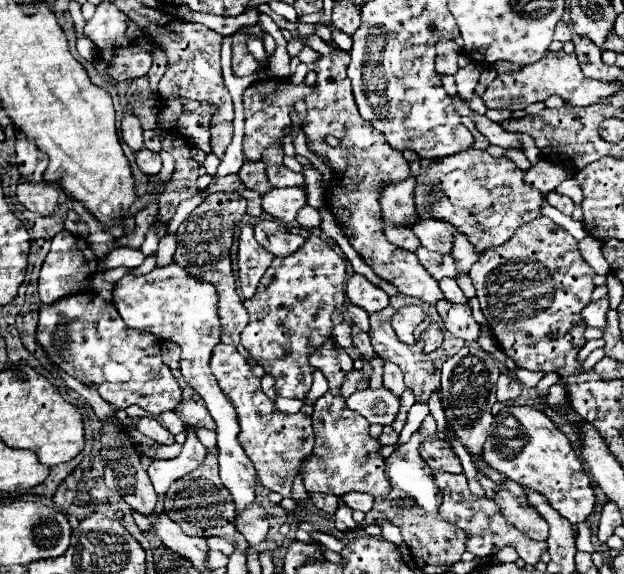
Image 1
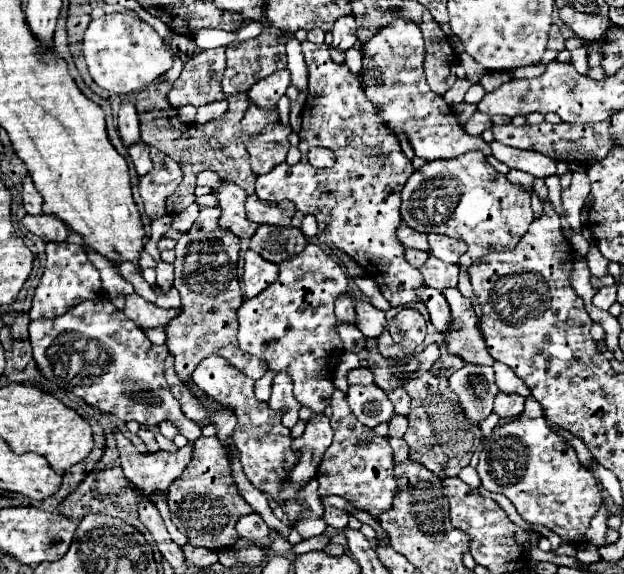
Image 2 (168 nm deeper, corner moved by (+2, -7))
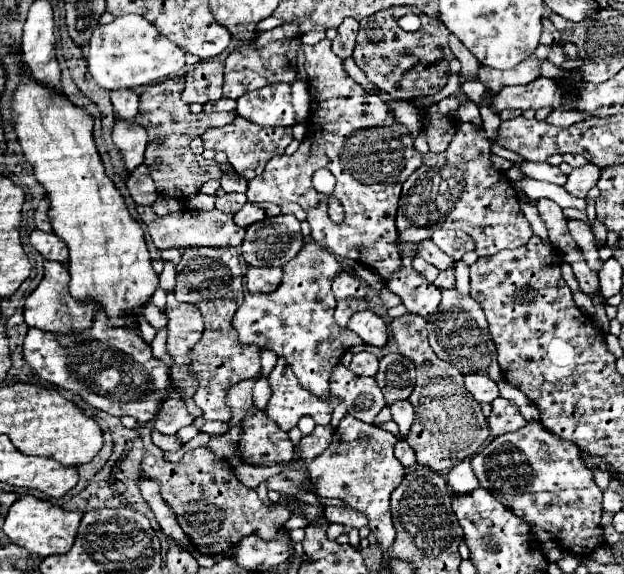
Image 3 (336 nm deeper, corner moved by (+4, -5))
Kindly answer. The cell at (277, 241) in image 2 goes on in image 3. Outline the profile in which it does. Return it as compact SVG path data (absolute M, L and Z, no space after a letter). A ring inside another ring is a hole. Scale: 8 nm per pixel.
M276 215L246 229L242 257L252 267L282 267L302 245L300 221L294 215Z

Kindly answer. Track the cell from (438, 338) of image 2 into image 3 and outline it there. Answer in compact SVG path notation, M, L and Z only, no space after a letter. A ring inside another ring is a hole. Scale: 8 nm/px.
M404 315L404 317L398 317L392 321L392 335L396 339L396 345L400 349L402 355L406 355L414 365L416 365L416 373L418 373L418 379L416 379L416 387L410 395L410 403L412 407L416 409L416 419L414 419L414 425L410 429L410 435L408 435L408 445L414 449L416 453L416 459L420 465L426 465L430 469L434 469L436 473L440 475L446 475L454 465L458 465L460 461L464 459L470 459L472 455L476 455L480 451L480 447L484 445L484 441L488 439L490 431L488 431L488 425L486 425L486 419L482 415L482 407L478 401L474 401L474 397L470 397L470 393L466 393L466 387L462 385L462 373L452 367L450 363L446 361L440 361L436 357L436 353L430 349L428 345L428 329L426 329L426 321L418 315Z

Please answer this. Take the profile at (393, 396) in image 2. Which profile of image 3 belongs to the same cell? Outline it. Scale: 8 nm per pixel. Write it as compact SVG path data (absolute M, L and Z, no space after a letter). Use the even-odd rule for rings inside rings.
M396 401L394 405L390 405L390 411L392 411L392 419L400 427L400 439L406 439L414 421L414 407L410 405L410 401Z

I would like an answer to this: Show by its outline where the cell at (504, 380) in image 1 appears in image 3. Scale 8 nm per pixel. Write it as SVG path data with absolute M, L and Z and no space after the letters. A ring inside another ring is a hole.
M502 397L492 401L492 413L488 417L488 427L490 427L492 437L500 437L502 433L518 431L522 429L522 425L526 425L526 419L520 415L518 407L512 401L502 399Z

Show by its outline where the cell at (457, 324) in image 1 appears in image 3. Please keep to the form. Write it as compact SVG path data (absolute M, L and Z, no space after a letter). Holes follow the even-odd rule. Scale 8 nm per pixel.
M460 123L450 147L436 155L426 153L422 165L402 185L400 207L396 213L396 229L402 245L402 269L386 281L386 287L404 301L410 313L428 319L440 303L440 289L428 283L412 267L416 255L414 245L428 239L428 225L458 223L456 227L470 233L476 241L479 257L492 256L502 249L516 249L526 245L532 237L530 223L520 211L516 197L514 185L506 173L494 169L490 163L490 141L486 139L486 133L474 129L470 123Z

